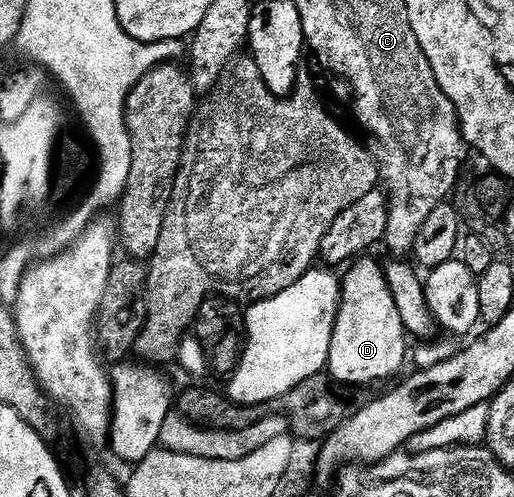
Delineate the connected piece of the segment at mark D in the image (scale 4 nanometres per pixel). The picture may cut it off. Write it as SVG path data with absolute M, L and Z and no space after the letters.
M365 256L354 261L345 272L345 278L343 274L340 279L341 306L337 309L331 336L327 373L345 388L369 388L365 386L372 382L396 379L405 362L407 335L403 320L399 320L399 308L395 308L382 263L377 263L373 256Z

